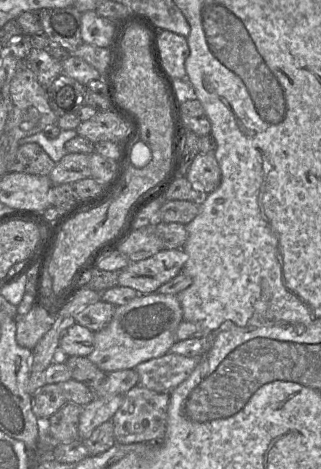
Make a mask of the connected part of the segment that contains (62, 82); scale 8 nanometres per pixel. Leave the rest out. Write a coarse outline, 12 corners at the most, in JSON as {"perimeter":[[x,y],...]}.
{"perimeter":[[64,73],[46,88],[59,118],[86,105],[87,87]]}

